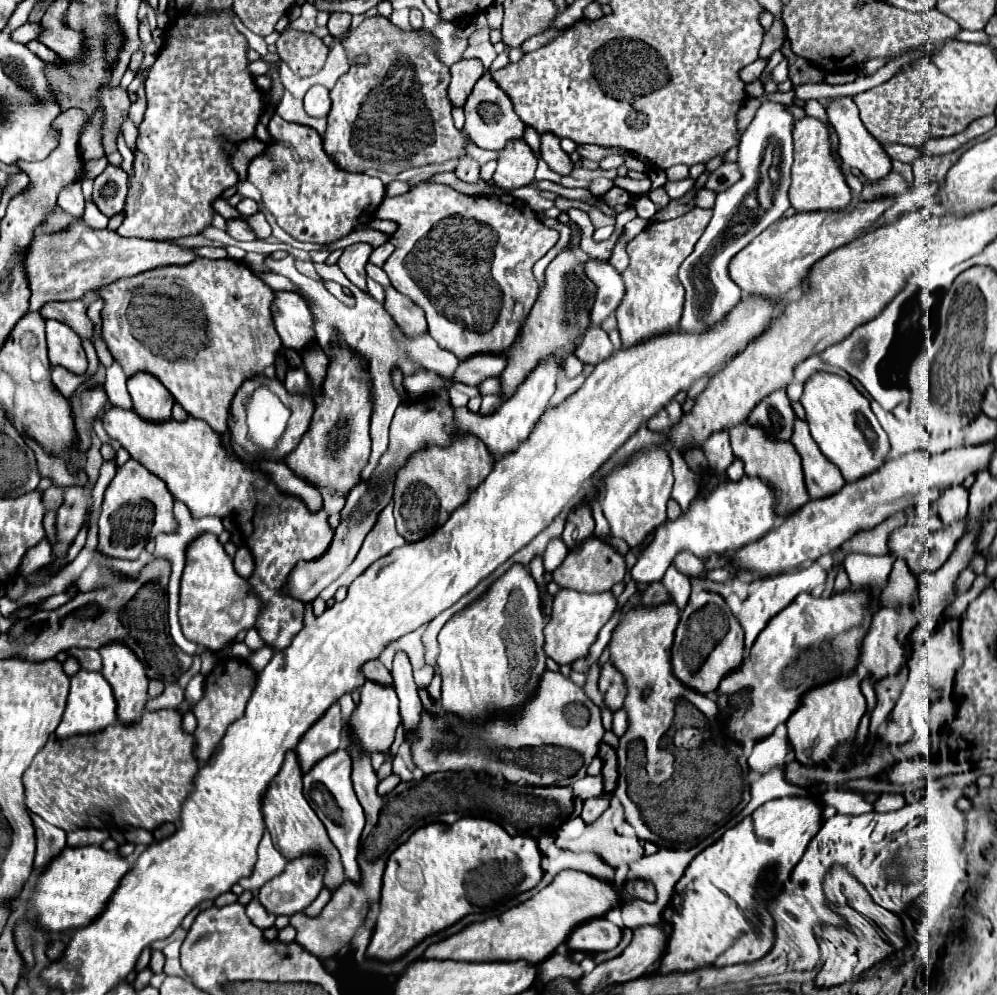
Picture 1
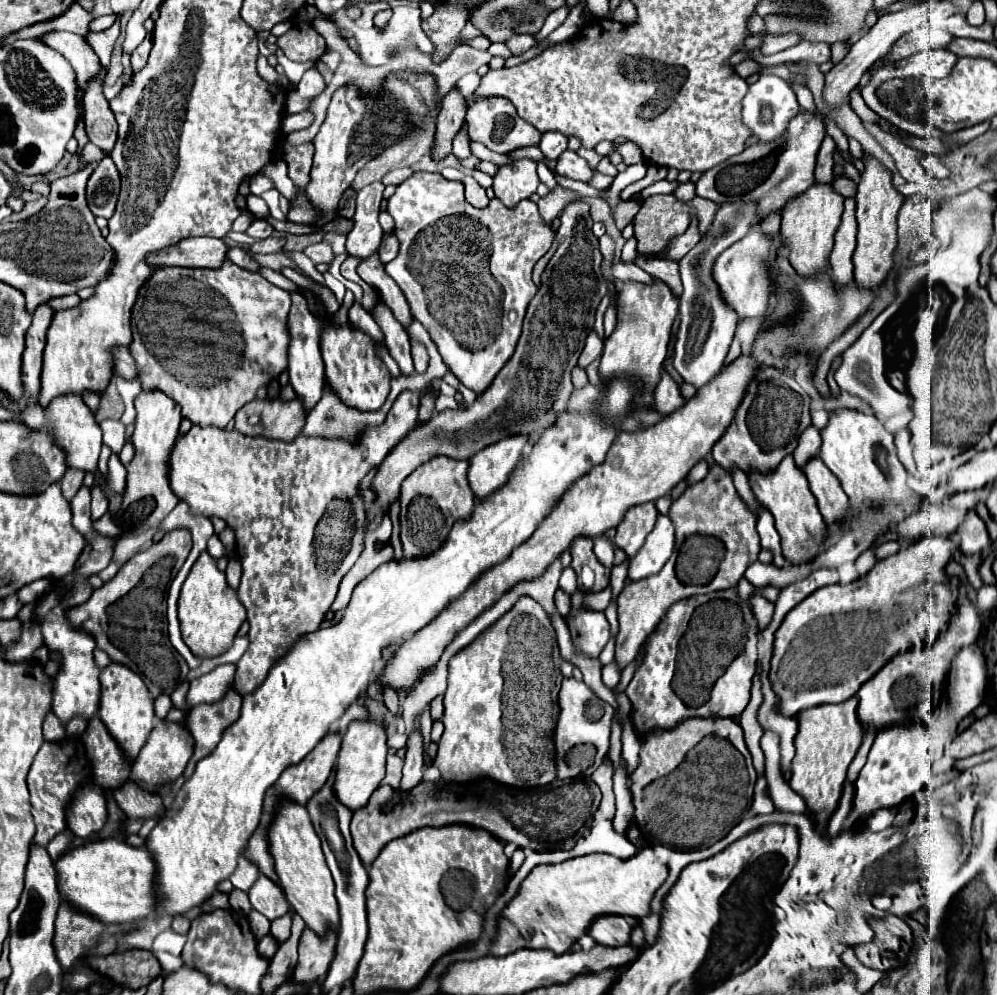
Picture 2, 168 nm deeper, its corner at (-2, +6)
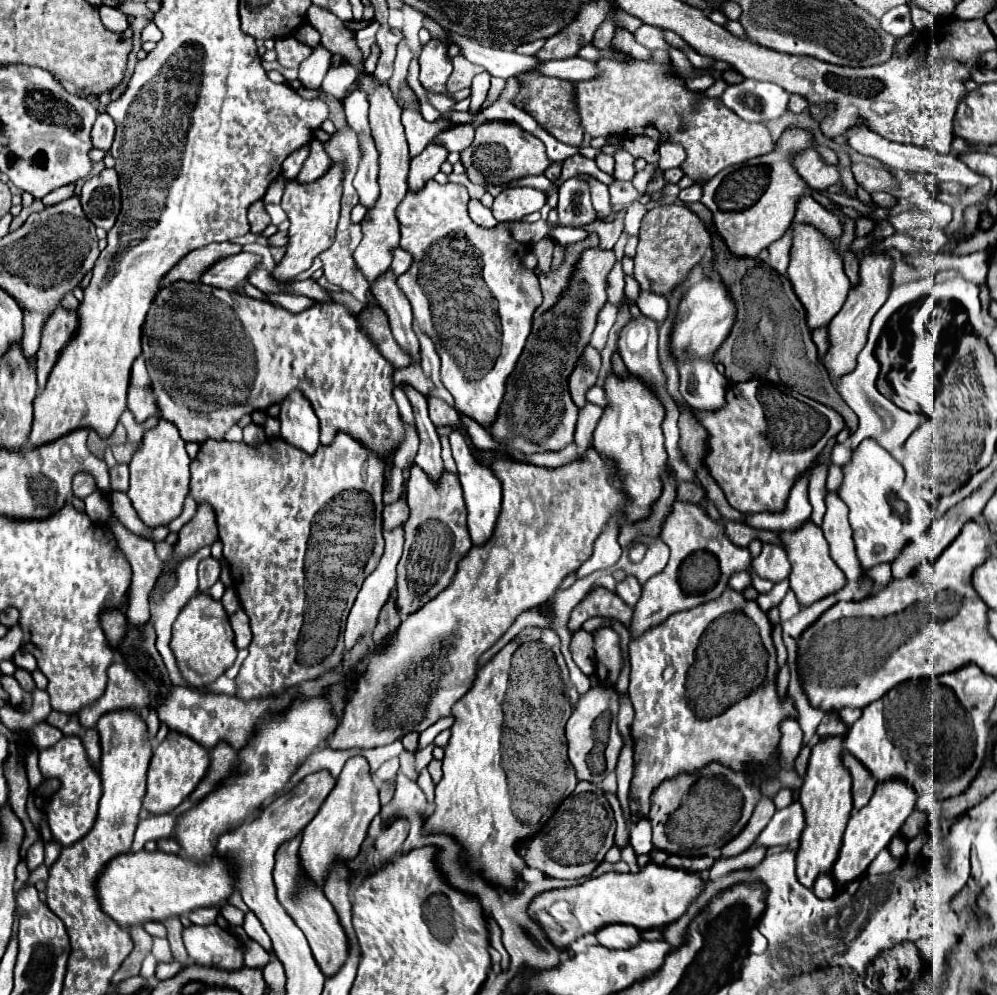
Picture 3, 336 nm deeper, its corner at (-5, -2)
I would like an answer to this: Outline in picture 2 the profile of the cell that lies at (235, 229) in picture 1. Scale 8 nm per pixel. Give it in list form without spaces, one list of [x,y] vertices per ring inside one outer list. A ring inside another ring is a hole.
[[[254,219],[254,221],[250,223],[250,227],[246,229],[246,235],[254,237],[254,239],[266,239],[266,237],[270,237],[272,233],[274,233],[274,229],[272,229],[266,221],[262,221],[262,219]]]

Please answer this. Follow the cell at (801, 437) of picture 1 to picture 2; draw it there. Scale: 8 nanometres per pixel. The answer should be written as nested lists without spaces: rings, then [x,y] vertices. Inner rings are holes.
[[[812,457],[804,465],[804,473],[808,477],[810,489],[818,501],[818,509],[826,523],[832,521],[846,521],[848,517],[848,497],[844,489],[838,485],[838,479],[826,465],[822,465],[820,457]]]

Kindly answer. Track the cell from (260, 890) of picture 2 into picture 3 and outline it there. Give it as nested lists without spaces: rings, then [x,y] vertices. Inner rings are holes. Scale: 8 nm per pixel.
[[[251,911],[245,915],[243,929],[245,929],[245,933],[249,935],[249,939],[257,941],[257,943],[267,951],[267,953],[271,953],[271,941],[269,941],[269,935],[265,933],[265,929],[263,929],[261,923],[259,923],[259,919],[257,919]]]

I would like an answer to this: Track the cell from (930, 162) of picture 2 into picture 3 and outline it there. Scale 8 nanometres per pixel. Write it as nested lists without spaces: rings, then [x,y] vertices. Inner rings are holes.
[[[851,127],[851,129],[845,129],[843,133],[847,137],[847,145],[853,147],[857,153],[861,155],[869,155],[869,157],[875,157],[879,159],[883,165],[891,167],[891,169],[903,169],[903,171],[927,171],[927,173],[933,173],[937,175],[941,181],[961,181],[969,187],[977,185],[981,181],[981,175],[971,171],[961,159],[957,159],[955,155],[941,155],[941,153],[935,153],[931,149],[921,149],[921,147],[915,147],[915,145],[905,145],[905,143],[895,143],[895,141],[887,141],[883,139],[881,135],[869,131],[869,129],[861,129],[861,127]]]

